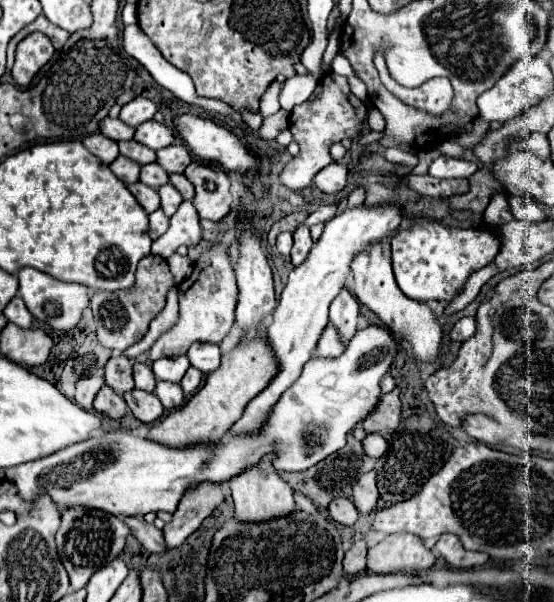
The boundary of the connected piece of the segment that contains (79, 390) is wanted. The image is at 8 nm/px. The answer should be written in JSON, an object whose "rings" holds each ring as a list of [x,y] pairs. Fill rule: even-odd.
{"rings":[[[90,376],[90,378],[82,378],[76,384],[76,402],[84,408],[84,410],[92,410],[92,402],[94,396],[98,394],[98,390],[104,386],[104,378],[102,376]]]}

